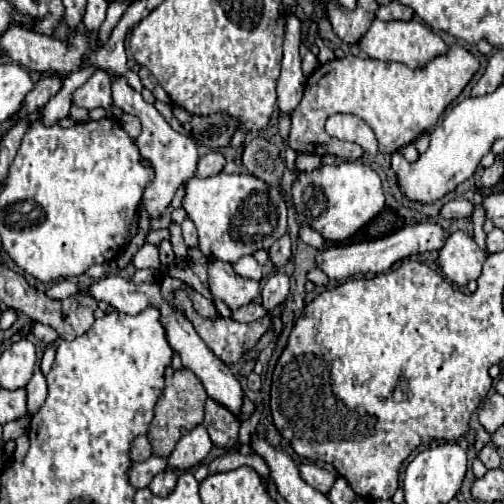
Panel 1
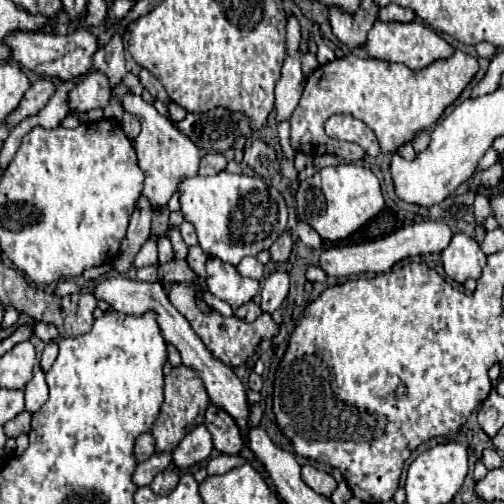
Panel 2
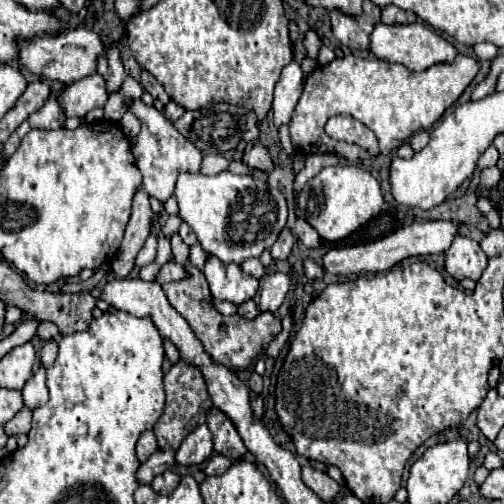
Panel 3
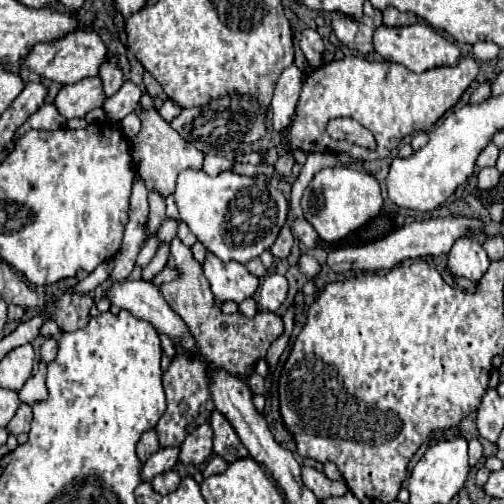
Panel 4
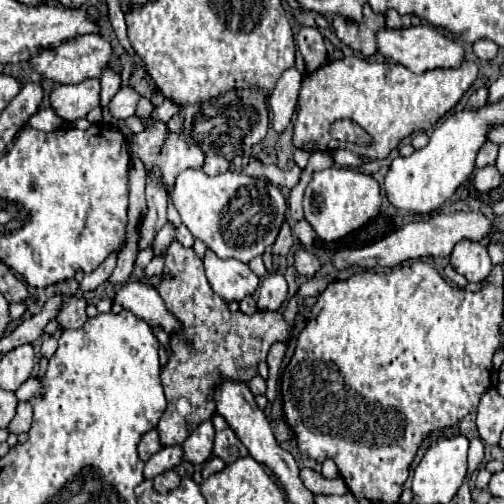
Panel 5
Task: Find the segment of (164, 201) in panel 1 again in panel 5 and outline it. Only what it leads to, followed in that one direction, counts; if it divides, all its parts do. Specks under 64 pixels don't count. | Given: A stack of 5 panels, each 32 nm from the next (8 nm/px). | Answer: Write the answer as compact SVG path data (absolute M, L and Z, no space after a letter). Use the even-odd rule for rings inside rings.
M148 120L146 130L142 134L136 134L128 140L130 154L144 162L146 172L152 166L160 166L164 184L168 184L168 190L172 190L174 178L186 170L186 168L202 168L204 164L204 152L184 140L180 140L176 134L166 130L166 124Z

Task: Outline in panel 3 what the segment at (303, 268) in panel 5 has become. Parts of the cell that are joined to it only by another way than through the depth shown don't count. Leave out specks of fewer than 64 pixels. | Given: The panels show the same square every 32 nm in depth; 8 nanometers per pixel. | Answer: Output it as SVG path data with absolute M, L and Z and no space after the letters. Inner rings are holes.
M306 258L306 260L304 260L304 274L306 274L308 280L316 280L316 278L322 278L324 270L322 270L322 266L318 266L312 258Z

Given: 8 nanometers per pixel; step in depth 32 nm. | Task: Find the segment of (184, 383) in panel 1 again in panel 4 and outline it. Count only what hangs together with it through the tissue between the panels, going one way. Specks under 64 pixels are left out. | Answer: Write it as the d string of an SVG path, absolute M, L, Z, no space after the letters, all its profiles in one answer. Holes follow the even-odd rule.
M176 238L170 242L170 258L166 266L174 268L178 272L178 278L168 284L162 284L160 292L164 300L168 302L168 306L186 322L190 334L196 338L198 352L190 354L184 346L174 344L176 356L172 358L168 370L162 374L168 408L154 428L162 448L180 446L190 432L194 432L200 424L208 422L214 410L214 404L210 402L212 400L210 382L212 382L214 370L224 370L236 378L252 376L256 362L264 360L270 344L284 334L282 316L274 312L258 312L252 318L240 312L236 314L222 312L222 302L212 294L210 284L206 282L202 264L192 256L192 250L180 244L180 240ZM178 400L184 400L188 404L186 414L180 414Z

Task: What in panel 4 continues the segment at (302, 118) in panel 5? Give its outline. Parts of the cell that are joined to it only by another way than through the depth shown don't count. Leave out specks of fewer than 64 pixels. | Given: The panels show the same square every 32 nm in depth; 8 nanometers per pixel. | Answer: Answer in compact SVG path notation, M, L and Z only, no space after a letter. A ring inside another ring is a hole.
M358 56L332 60L306 76L296 106L296 118L290 128L290 144L292 148L304 152L348 152L350 156L362 162L386 158L394 148L400 146L400 142L406 136L430 130L444 116L444 112L460 100L460 96L476 76L478 64L472 58L460 58L460 64L452 68L440 66L422 74L410 72L402 64L370 62ZM346 116L354 118L374 134L374 150L352 146L346 142L336 142L328 136L328 122Z

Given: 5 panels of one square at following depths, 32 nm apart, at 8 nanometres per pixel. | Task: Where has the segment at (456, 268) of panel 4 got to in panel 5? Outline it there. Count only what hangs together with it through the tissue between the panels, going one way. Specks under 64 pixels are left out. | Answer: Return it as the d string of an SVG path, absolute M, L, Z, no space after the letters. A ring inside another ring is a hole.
M462 240L460 244L456 244L450 256L450 264L468 282L482 282L492 272L492 260L488 256L488 250L480 242L470 240Z

